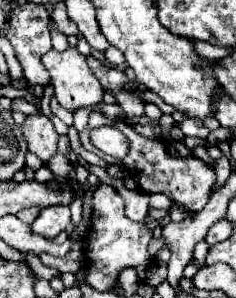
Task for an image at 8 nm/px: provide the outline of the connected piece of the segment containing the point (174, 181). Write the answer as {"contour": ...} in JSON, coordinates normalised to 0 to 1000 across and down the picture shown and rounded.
{"contour":[[[386,376],[386,383],[377,383],[377,416],[369,416],[369,430],[343,443],[343,483],[352,483],[360,503],[436,523],[462,550],[496,550],[496,537],[470,530],[470,523],[445,523],[428,503],[411,503],[411,497],[377,477],[377,443],[386,443],[394,430],[419,430],[419,423],[487,423],[487,430],[504,430],[504,436],[547,463],[555,497],[547,497],[538,530],[513,537],[513,557],[538,564],[555,584],[581,591],[589,631],[597,631],[606,644],[623,644],[623,651],[682,644],[682,651],[699,651],[725,678],[775,685],[775,691],[809,698],[818,711],[852,705],[852,698],[877,685],[877,664],[886,664],[886,651],[894,651],[894,638],[903,638],[903,624],[911,624],[911,570],[894,570],[886,550],[869,550],[869,544],[843,537],[843,530],[775,530],[775,537],[767,537],[767,530],[725,530],[708,490],[699,490],[682,470],[631,470],[631,463],[581,450],[581,443],[572,443],[538,409],[521,409],[521,403],[462,403],[462,396],[436,389],[436,383],[394,383],[394,376]]]}

